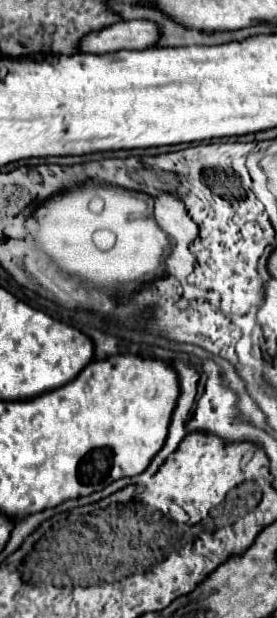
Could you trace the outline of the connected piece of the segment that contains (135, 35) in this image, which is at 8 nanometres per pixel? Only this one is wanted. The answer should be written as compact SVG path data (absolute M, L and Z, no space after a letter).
M120 21L102 31L88 33L78 45L82 53L114 53L122 49L148 49L158 41L158 25L152 21Z

